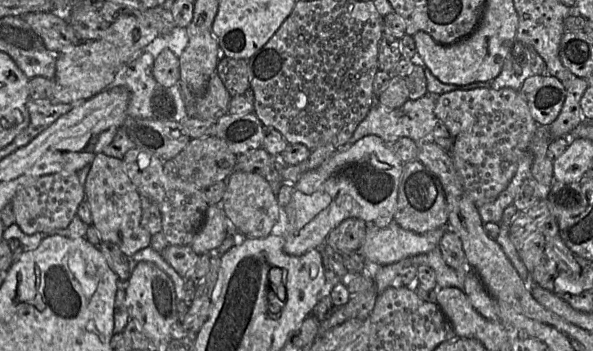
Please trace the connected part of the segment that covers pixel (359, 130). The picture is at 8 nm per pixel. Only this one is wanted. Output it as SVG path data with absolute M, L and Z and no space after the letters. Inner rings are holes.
M431 94L412 100L408 99L402 106L390 109L381 103L372 105L366 117L358 124L348 144L351 145L366 135L376 135L391 145L401 137L408 137L415 142L431 140L431 133L439 121L434 113L436 97Z

